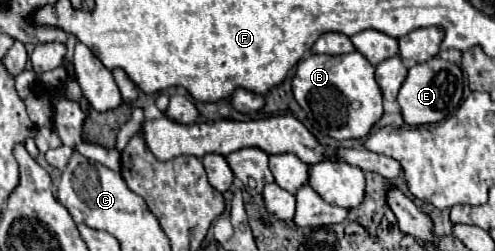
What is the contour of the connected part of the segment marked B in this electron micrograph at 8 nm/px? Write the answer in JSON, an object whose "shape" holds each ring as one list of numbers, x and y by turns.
{"shape":[[358,51,348,55,310,55,296,67,292,91,298,105,306,111,306,119,318,133,344,141,364,139,384,115,382,91,374,79,374,65]]}

